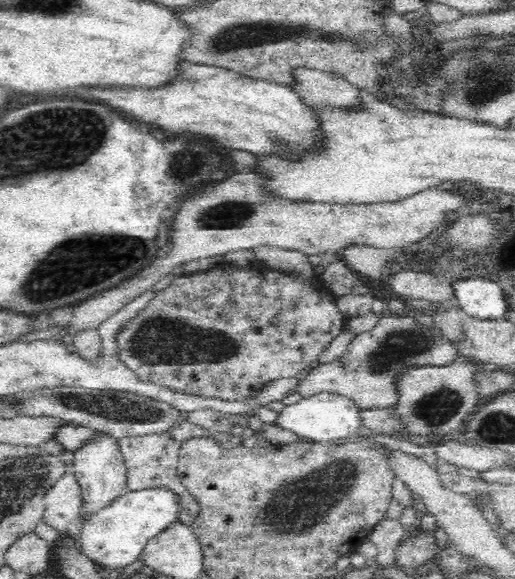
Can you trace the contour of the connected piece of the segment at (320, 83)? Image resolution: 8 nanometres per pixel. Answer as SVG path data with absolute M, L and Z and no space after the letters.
M293 67L291 77L293 93L310 108L334 106L353 109L354 106L360 106L359 89L342 74Z

